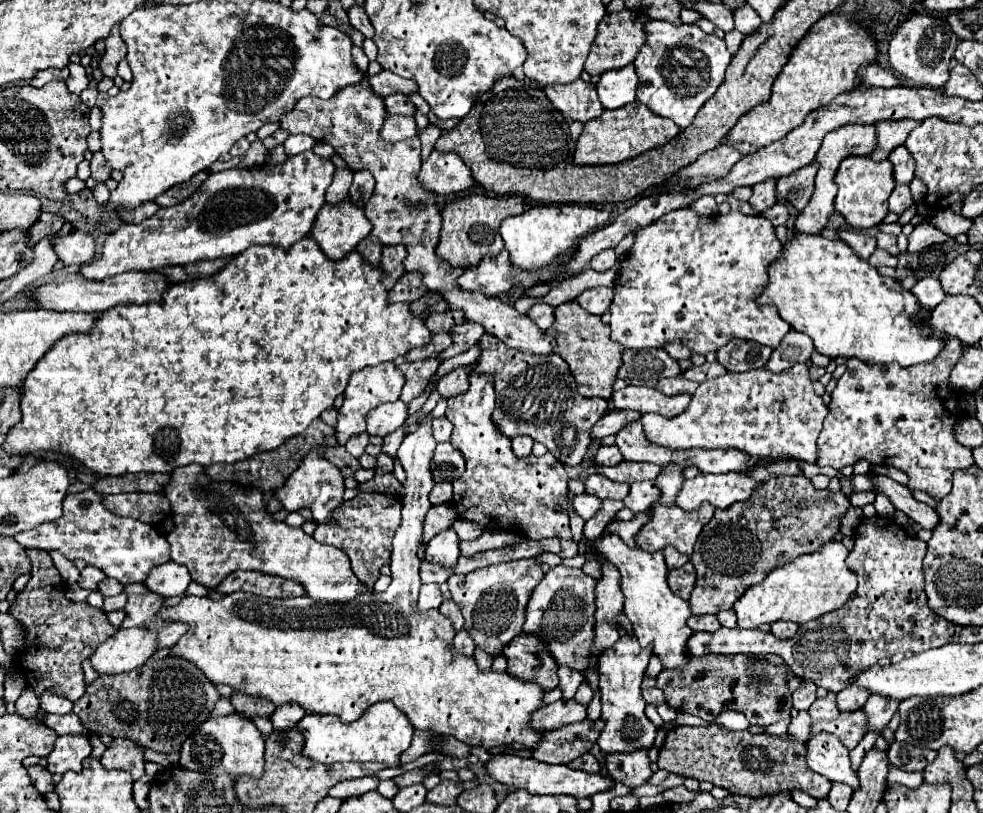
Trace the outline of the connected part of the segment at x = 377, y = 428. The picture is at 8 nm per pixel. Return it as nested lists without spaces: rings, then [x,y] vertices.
[[[401,400],[385,404],[385,406],[377,406],[377,410],[373,410],[373,414],[369,414],[369,418],[365,418],[367,434],[387,436],[393,430],[397,430],[399,426],[403,426],[405,416],[407,416],[407,404],[403,404]]]

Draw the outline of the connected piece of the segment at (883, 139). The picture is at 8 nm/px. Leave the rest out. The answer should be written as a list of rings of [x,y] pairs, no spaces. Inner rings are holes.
[[[881,120],[877,122],[877,148],[871,154],[873,160],[885,160],[893,148],[905,144],[909,132],[919,126],[917,120]]]

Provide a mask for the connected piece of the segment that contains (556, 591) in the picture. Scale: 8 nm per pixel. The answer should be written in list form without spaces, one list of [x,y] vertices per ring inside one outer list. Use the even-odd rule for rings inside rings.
[[[553,566],[529,598],[523,632],[543,636],[559,666],[565,664],[573,670],[585,670],[589,664],[589,650],[595,638],[595,584],[579,568]]]

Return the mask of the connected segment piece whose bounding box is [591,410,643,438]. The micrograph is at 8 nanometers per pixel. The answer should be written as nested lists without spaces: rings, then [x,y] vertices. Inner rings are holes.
[[[613,410],[607,412],[595,426],[593,426],[593,438],[605,438],[609,434],[617,434],[617,430],[623,430],[629,422],[641,420],[643,414],[637,414],[637,410]]]

